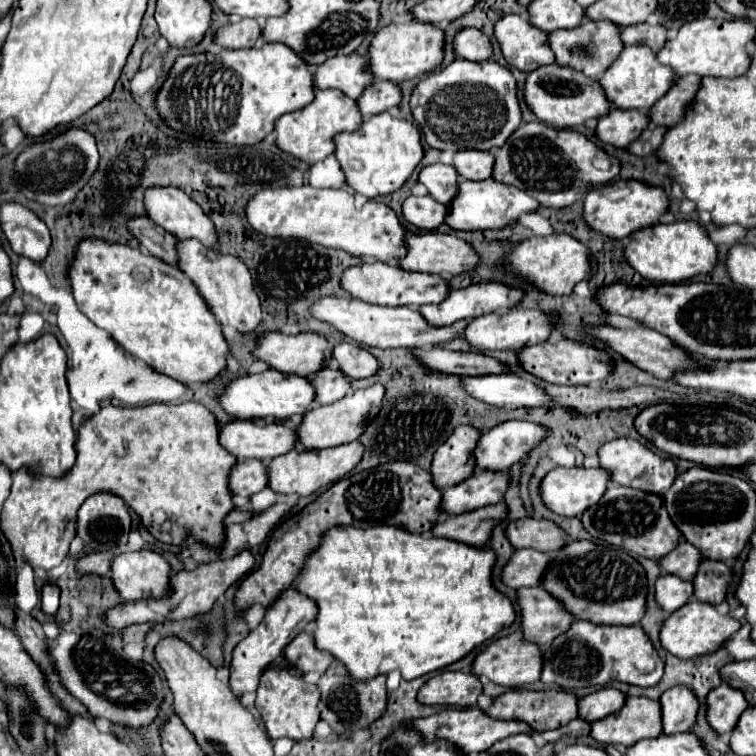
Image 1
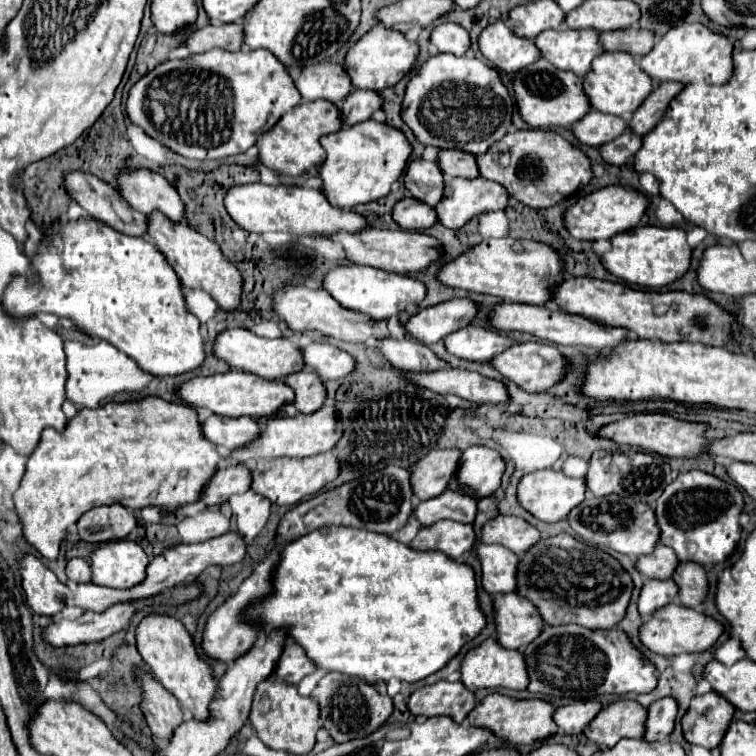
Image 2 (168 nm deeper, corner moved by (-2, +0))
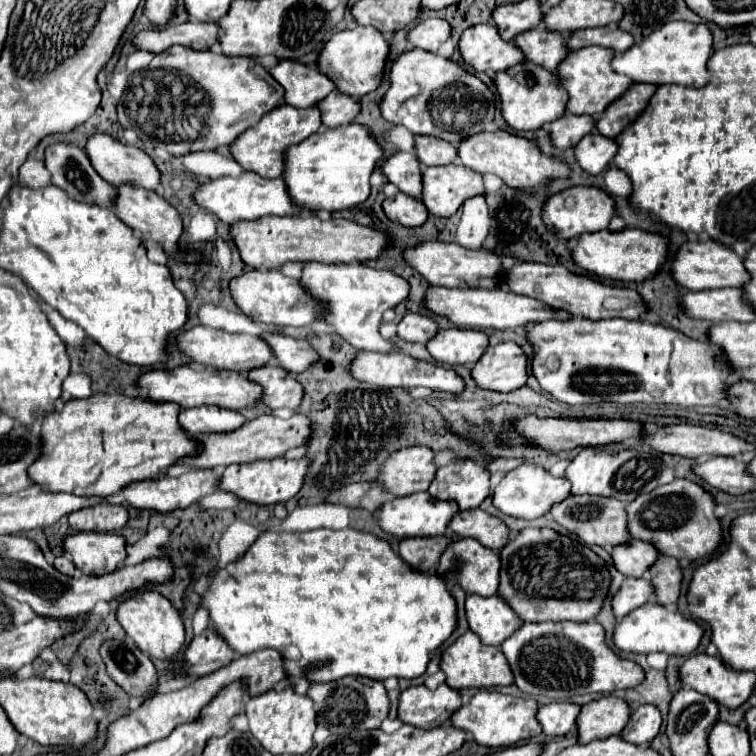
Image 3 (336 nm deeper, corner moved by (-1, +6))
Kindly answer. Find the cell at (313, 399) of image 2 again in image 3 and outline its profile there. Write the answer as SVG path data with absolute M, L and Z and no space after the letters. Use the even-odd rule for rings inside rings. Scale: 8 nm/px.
M269 362L261 368L253 368L247 374L247 380L259 384L263 388L261 402L271 410L275 408L297 408L301 404L301 384L289 374L281 370L275 362Z

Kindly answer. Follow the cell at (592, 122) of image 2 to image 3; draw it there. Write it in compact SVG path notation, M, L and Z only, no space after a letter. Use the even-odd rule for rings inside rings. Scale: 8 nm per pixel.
M563 114L561 118L557 118L555 122L551 122L551 130L549 130L549 138L551 144L559 150L567 150L571 146L577 146L577 142L589 134L593 130L593 118L585 118L585 116L571 116L571 114Z

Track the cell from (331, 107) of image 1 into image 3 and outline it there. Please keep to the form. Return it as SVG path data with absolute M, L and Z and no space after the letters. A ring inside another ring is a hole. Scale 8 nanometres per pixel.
M281 104L273 108L269 114L265 114L255 126L247 128L241 136L237 136L237 140L231 144L231 154L243 170L257 172L259 176L265 176L265 178L277 178L281 176L281 170L283 170L281 154L289 146L309 138L319 128L321 128L321 114L315 106L311 106L309 110L293 110L291 106Z

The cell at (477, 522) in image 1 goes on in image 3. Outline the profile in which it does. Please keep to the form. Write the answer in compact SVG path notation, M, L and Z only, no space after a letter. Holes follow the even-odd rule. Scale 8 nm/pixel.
M451 536L441 538L407 538L399 542L401 558L419 572L433 572L441 550L451 542Z

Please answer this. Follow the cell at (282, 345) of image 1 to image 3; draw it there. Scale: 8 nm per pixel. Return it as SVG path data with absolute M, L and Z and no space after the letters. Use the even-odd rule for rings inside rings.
M195 326L191 330L181 332L177 336L177 346L195 364L205 364L205 366L212 366L217 370L233 370L233 372L241 372L241 374L245 374L257 366L263 366L273 358L273 354L269 354L269 346L265 346L265 342L261 342L259 336L231 334L225 330L205 328L205 326Z

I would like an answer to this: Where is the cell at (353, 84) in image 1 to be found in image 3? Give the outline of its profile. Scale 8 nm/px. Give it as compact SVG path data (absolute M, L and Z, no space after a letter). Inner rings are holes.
M281 60L269 70L269 74L283 86L283 102L295 108L311 108L329 92L333 92L333 82L319 74L317 68L303 66L293 60Z

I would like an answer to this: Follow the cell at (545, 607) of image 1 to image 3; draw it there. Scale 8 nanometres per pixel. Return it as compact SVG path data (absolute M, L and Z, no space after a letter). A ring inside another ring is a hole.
M467 596L465 616L469 630L481 638L481 644L489 646L499 646L505 638L509 638L509 634L513 634L513 630L517 630L517 626L523 624L497 596Z

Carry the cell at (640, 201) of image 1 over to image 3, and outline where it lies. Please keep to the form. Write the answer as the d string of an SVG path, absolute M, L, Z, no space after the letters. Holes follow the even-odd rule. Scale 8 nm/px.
M573 186L573 188L561 190L553 196L549 196L543 204L543 214L541 216L543 216L545 226L549 226L559 238L571 240L571 238L577 238L577 234L605 230L609 226L609 220L615 216L615 202L601 188Z

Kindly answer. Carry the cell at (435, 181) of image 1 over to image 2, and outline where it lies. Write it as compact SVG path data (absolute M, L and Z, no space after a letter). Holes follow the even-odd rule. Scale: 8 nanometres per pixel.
M412 160L406 170L404 184L414 194L414 198L424 200L430 206L436 206L442 200L444 174L436 162Z

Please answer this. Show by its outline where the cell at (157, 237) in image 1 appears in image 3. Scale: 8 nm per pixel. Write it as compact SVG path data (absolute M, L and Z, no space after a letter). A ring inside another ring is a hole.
M51 144L45 148L45 168L51 174L51 182L55 186L61 186L69 196L73 198L81 198L85 202L93 202L97 206L105 206L105 208L113 208L113 186L109 182L105 182L91 166L87 154L75 146L75 144Z

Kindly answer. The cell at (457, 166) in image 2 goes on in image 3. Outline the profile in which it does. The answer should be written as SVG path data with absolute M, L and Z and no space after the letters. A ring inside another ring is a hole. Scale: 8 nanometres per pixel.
M421 134L415 136L415 152L417 152L417 160L423 166L441 166L457 158L455 146L451 146L449 142L431 136L421 136Z

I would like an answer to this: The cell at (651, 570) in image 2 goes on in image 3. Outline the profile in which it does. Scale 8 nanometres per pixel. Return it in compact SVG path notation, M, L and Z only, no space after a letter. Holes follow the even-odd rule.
M627 540L625 544L611 548L611 560L613 566L623 574L631 578L641 578L645 570L657 560L657 552L647 542L639 540Z

